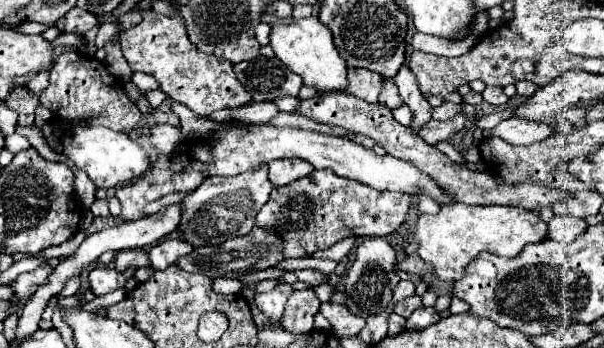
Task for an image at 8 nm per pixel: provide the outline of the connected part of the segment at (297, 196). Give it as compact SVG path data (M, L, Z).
M319 169L319 171L313 171L309 177L297 179L289 185L273 187L273 193L271 193L269 201L257 213L257 227L271 229L283 239L283 249L281 251L283 251L285 257L307 257L307 255L311 255L319 249L327 249L327 247L335 245L337 241L341 241L345 237L361 237L361 235L381 237L381 235L389 235L389 233L397 231L399 225L405 221L409 207L411 207L411 195L409 193L377 191L369 185L361 185L359 181L337 177L337 173L333 173L331 169L327 169L327 171Z

